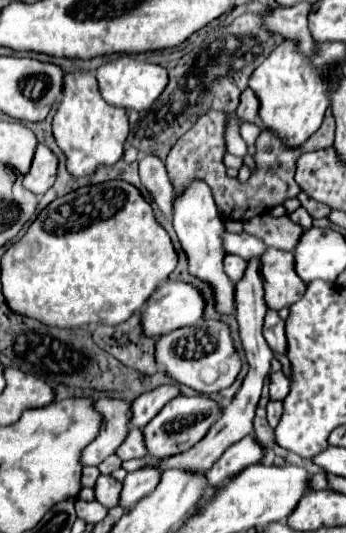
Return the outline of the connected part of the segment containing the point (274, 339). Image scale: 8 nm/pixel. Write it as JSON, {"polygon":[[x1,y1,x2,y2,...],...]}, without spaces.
{"polygon":[[268,310,264,322,264,338,274,354,286,356,286,334,284,334,284,320,274,312]]}

